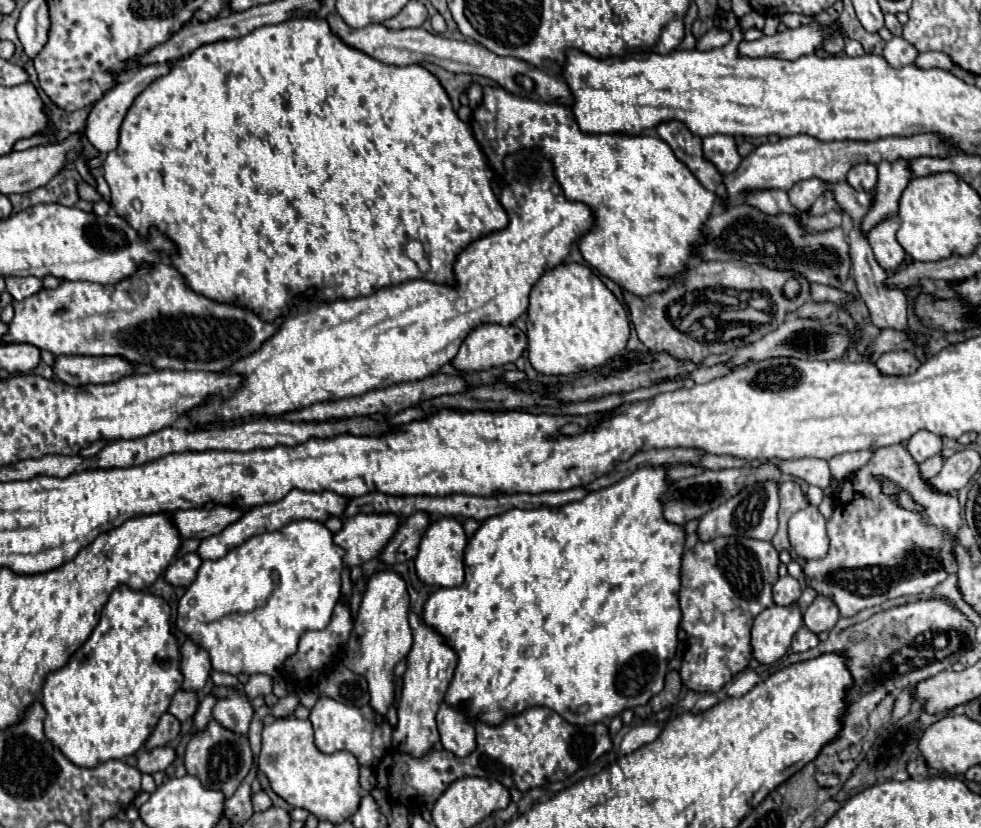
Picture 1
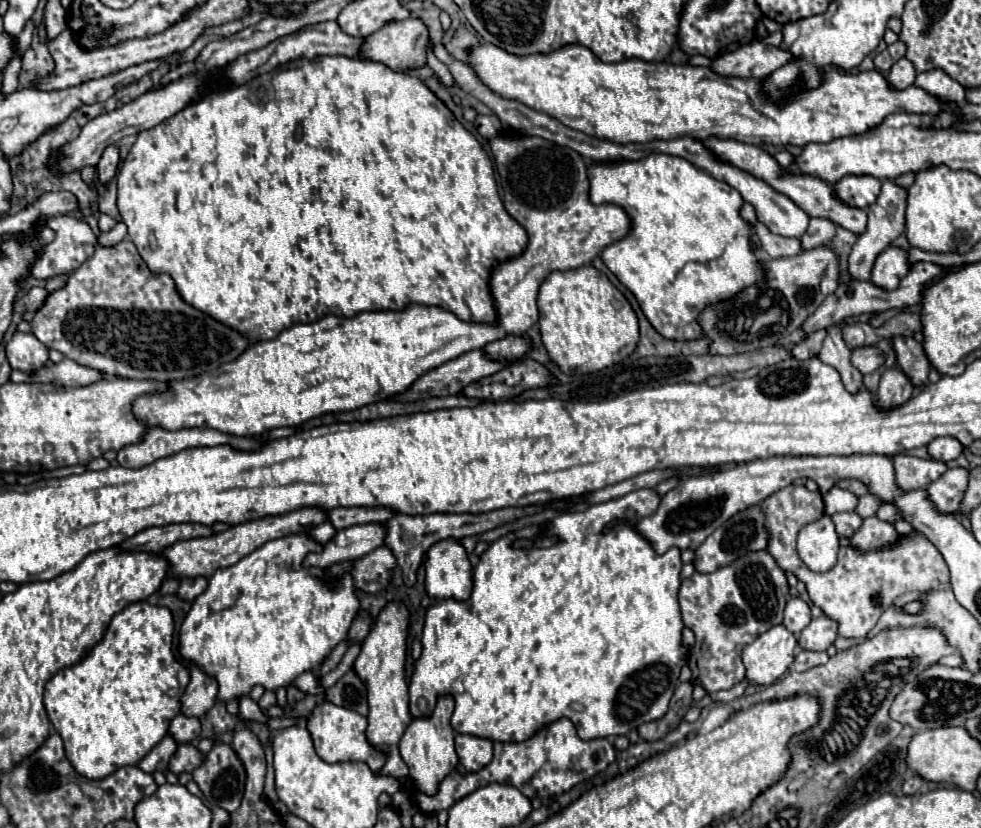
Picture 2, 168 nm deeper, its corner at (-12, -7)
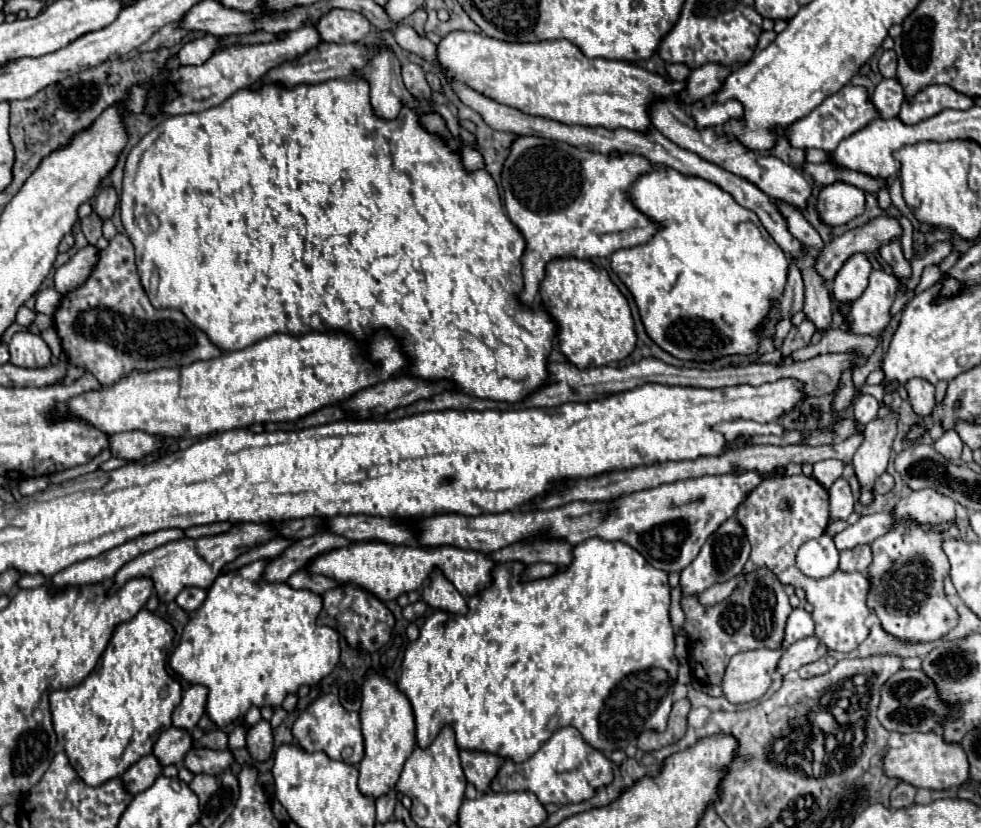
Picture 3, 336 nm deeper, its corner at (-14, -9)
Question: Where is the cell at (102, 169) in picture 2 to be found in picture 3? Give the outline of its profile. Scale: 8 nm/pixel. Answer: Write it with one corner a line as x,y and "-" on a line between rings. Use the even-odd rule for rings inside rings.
102,189
96,197
96,205
94,205
94,211
98,213
98,217
102,221
110,219
114,215
114,209
118,205
118,195
114,189

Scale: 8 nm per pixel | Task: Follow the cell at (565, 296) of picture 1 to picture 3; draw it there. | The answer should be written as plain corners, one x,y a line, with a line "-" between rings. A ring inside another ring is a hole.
552,259
540,283
540,301
558,325
560,351
576,367
600,367
626,359
636,345
634,321
626,297
602,267
586,259

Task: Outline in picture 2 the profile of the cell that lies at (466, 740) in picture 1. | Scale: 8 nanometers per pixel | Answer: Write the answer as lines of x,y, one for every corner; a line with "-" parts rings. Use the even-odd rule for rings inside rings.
456,735
456,753
466,771
480,771
492,759
492,741
474,735

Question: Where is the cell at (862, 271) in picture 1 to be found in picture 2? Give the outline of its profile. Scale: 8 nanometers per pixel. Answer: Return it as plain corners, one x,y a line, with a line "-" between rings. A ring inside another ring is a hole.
894,337
892,341
900,369
912,379
914,385
924,385
928,381
930,361
922,343
918,343
914,337

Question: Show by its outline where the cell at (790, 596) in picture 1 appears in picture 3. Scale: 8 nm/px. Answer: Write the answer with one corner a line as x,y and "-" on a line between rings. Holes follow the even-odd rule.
794,609
792,615
788,617
788,623
786,623
786,637
784,637
784,643
786,645
792,645
804,637
812,637
814,635
814,621
812,621
812,615
806,613
804,609

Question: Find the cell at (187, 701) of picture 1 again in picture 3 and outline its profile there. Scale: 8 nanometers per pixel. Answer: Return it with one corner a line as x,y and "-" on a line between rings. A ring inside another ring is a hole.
170,727
162,731
158,741
154,743
154,757
160,761
162,767
166,765
178,765
186,757
186,753
192,747
192,737
188,731

